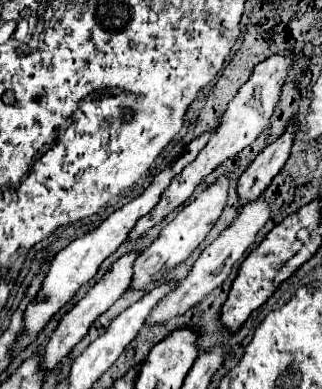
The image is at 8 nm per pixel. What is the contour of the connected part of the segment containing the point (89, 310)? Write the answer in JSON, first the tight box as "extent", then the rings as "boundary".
{"extent":[42,251,140,371],"boundary":[[[128,251],[126,255],[118,257],[118,259],[112,263],[112,267],[104,273],[104,277],[102,277],[96,285],[92,285],[92,287],[88,289],[88,293],[84,295],[84,299],[80,299],[68,313],[64,313],[64,317],[60,319],[60,323],[58,323],[56,331],[52,333],[52,337],[50,337],[48,345],[46,345],[46,351],[44,351],[42,365],[44,365],[48,371],[52,371],[52,369],[72,351],[72,347],[88,333],[88,329],[90,329],[90,325],[96,321],[96,317],[100,317],[110,305],[114,305],[114,301],[130,287],[132,275],[134,275],[134,261],[138,259],[138,255],[140,255],[140,251]]]}

